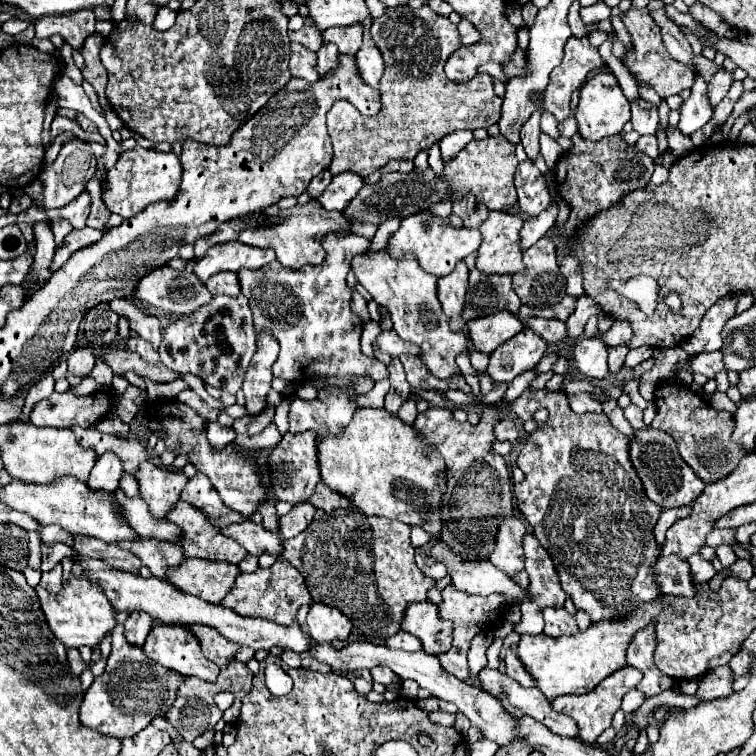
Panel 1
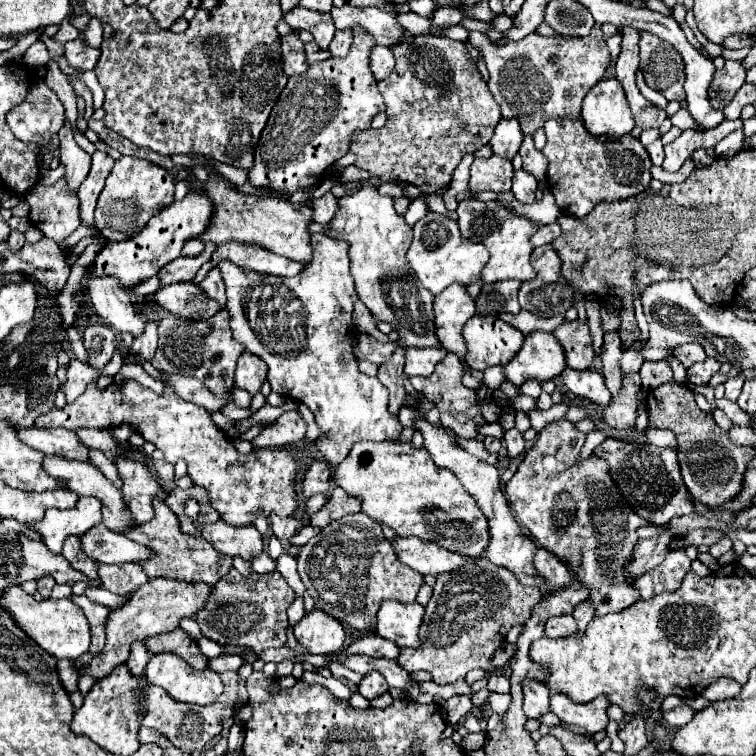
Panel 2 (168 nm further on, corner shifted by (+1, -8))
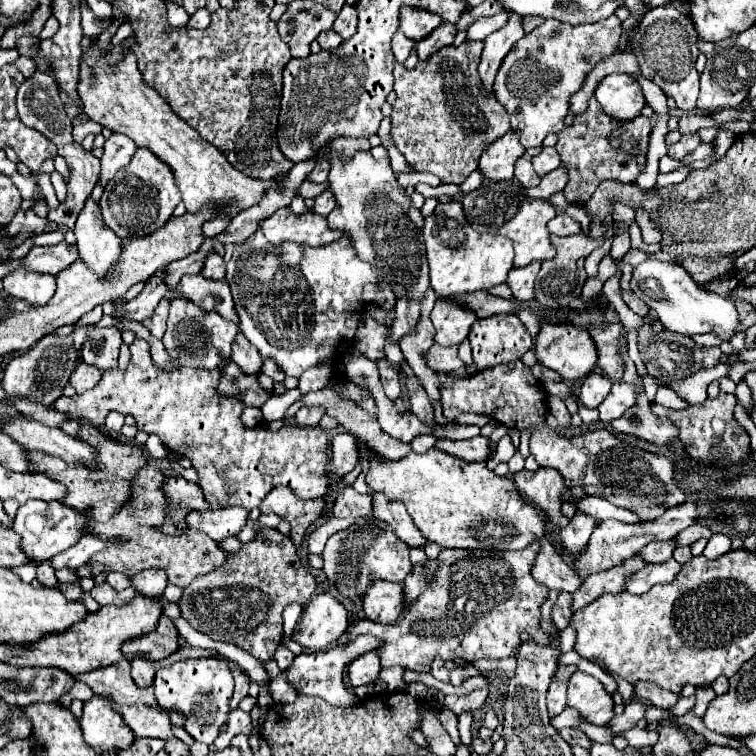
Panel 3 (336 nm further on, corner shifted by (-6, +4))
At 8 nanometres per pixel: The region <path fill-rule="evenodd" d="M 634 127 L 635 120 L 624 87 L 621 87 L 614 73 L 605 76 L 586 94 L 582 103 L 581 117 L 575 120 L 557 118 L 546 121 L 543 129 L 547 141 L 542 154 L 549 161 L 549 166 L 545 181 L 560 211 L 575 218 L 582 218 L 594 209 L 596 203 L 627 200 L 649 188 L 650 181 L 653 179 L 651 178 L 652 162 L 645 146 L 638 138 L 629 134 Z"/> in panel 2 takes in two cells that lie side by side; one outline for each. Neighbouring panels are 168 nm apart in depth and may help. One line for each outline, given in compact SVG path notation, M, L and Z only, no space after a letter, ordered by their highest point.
M614 73L605 76L586 94L582 103L581 120L591 134L622 136L635 127L635 120Z
M581 117L571 120L570 118L557 118L546 121L544 125L546 132L546 146L542 149L542 154L549 161L547 176L545 178L547 189L553 194L556 207L563 213L582 218L586 216L596 203L615 202L627 200L630 197L644 192L649 188L651 178L652 162L645 146L638 138L628 134L622 136L598 135L595 136L585 128Z

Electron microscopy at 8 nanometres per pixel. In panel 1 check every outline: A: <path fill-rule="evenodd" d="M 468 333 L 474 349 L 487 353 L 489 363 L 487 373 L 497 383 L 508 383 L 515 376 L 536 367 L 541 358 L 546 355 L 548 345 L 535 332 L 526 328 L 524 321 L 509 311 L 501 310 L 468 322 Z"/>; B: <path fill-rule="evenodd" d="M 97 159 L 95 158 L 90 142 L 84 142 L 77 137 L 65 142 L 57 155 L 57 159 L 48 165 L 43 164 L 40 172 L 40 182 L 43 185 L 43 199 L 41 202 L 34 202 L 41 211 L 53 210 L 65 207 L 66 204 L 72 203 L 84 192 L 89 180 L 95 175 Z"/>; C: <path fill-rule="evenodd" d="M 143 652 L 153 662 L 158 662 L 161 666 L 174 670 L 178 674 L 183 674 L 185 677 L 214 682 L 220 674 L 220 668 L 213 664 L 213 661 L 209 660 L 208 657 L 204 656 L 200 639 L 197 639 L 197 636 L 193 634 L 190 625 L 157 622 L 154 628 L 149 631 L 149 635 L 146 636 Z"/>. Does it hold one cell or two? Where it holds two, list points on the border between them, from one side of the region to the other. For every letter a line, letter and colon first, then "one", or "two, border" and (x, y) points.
A: two, border (525, 328), (506, 340), (488, 354)
B: one
C: one

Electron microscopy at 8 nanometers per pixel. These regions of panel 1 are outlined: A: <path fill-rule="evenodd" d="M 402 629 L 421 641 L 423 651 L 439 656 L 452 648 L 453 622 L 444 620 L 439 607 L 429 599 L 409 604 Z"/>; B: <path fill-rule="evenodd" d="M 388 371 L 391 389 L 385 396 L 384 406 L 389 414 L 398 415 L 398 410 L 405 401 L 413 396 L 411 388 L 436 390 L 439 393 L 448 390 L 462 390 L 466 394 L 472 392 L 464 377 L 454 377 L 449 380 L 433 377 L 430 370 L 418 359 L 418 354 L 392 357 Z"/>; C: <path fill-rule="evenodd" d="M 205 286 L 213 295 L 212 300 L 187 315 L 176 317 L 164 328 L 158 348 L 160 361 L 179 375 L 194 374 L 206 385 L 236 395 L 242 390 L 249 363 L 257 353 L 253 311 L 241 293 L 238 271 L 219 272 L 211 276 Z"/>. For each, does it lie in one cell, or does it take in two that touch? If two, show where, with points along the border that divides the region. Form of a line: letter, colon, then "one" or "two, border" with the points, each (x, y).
A: one
B: two, border (400, 357), (399, 360), (406, 381), (412, 387)
C: two, border (240, 293), (233, 296), (220, 294), (213, 297)

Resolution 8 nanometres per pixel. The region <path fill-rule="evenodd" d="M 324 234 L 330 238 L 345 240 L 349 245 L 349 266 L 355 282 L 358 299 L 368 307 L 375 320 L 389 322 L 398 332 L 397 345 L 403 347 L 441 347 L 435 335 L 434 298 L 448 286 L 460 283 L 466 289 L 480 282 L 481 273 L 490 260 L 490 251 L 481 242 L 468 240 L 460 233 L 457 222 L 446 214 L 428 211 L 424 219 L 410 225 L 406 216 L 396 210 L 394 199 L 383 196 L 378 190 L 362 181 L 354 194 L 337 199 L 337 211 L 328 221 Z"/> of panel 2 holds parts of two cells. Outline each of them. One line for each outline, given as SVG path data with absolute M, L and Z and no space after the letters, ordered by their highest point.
M362 181L362 186L354 194L348 194L337 199L337 211L328 221L324 234L330 238L345 240L349 245L349 266L351 276L355 282L358 299L368 307L375 320L389 322L398 332L397 345L403 347L441 347L435 335L433 303L435 296L431 294L422 283L416 279L416 275L408 264L406 254L413 239L413 227L406 216L396 210L394 199L391 196L383 196L378 190Z
M428 211L424 219L418 220L412 227L413 239L406 258L416 279L432 295L437 296L455 283L466 289L470 284L480 282L481 273L490 260L490 251L481 242L464 237L457 222L446 214Z

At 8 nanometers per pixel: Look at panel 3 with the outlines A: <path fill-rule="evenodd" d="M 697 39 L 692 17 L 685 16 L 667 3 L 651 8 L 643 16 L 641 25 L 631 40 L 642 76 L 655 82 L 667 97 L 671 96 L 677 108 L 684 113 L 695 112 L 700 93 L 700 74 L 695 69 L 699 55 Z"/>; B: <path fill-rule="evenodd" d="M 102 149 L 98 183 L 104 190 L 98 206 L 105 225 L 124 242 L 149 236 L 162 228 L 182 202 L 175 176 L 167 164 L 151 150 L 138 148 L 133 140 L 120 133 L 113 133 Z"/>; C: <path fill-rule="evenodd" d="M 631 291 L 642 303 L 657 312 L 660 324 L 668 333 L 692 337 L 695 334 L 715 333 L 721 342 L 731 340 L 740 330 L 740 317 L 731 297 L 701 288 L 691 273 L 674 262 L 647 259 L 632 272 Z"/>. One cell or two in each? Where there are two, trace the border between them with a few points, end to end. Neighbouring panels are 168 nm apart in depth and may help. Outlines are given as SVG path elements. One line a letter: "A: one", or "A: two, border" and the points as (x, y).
A: one
B: two, border (137, 147), (132, 153), (128, 164), (106, 186)
C: one

